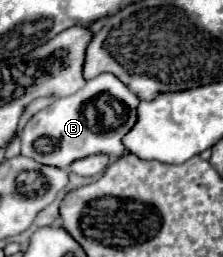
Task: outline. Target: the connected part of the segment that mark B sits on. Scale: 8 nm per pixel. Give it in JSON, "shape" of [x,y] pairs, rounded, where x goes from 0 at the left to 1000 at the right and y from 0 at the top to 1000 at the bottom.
{"shape":[[[511,288],[413,304],[341,366],[251,389],[135,459],[135,475],[90,514],[99,599],[170,623],[179,638],[224,638],[251,654],[305,654],[323,630],[413,599],[538,615],[565,599],[547,537],[610,482],[619,405],[628,381],[601,374]]]}

